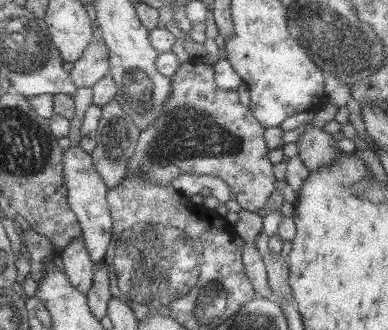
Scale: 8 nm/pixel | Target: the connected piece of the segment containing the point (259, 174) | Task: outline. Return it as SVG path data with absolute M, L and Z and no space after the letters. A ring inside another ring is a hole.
M190 58L181 64L172 77L171 99L161 116L154 125L141 130L127 179L138 170L158 185L172 184L183 173L211 175L231 187L232 198L241 209L262 209L274 191L272 163L266 159L265 128L238 102L236 94L216 86L215 68L205 59Z

